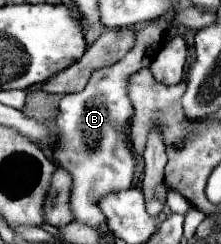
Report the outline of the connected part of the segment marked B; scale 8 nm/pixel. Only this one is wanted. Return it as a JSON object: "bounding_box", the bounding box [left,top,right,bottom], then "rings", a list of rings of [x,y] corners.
{"bounding_box":[53,22,161,226],"rings":[[[149,22],[147,26],[135,32],[135,46],[115,64],[95,70],[87,86],[77,92],[63,96],[59,102],[57,116],[57,134],[59,140],[53,148],[53,156],[61,168],[69,170],[73,176],[71,188],[71,210],[75,220],[87,222],[89,226],[101,226],[105,222],[99,200],[101,196],[129,188],[135,172],[135,158],[127,144],[129,138],[129,120],[133,116],[133,106],[127,96],[127,84],[131,74],[147,66],[155,56],[157,46],[161,44],[161,24]]]}

